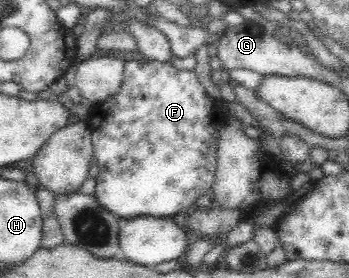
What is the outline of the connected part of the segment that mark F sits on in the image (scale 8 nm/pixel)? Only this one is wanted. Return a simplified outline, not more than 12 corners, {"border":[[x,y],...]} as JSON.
{"border":[[124,61],[87,119],[94,197],[169,218],[211,194],[226,114],[193,70]]}

